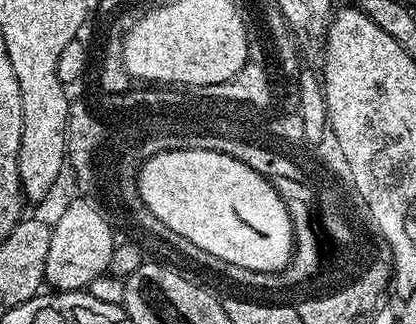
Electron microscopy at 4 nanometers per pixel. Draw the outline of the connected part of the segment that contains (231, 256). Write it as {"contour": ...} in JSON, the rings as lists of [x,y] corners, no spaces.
{"contour":[[[166,150],[164,153],[154,154],[140,166],[139,170],[139,195],[143,208],[150,212],[165,224],[171,231],[176,231],[182,235],[182,238],[189,240],[190,243],[196,245],[197,248],[204,252],[209,252],[210,255],[216,256],[223,261],[225,266],[237,265],[238,267],[253,269],[255,271],[263,271],[266,273],[277,274],[280,270],[289,265],[294,250],[293,246],[293,227],[291,215],[288,214],[287,205],[279,197],[275,184],[269,178],[258,175],[258,171],[254,171],[250,167],[246,167],[246,163],[238,163],[238,159],[234,159],[225,153],[219,153],[214,150]]]}

